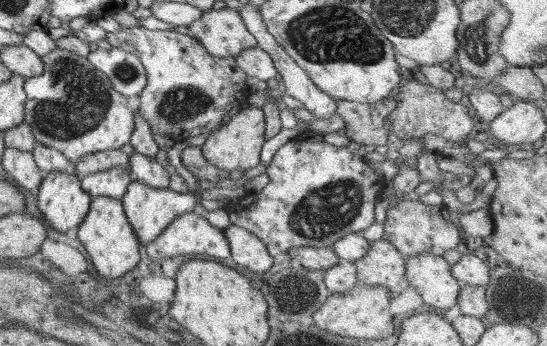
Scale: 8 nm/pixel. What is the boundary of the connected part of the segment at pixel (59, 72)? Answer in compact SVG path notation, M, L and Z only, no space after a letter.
M59 48L40 58L43 61L43 73L27 78L24 84L27 96L24 121L31 126L36 141L45 147L61 151L73 163L89 153L117 150L130 143L135 127L134 112L127 106L127 98L111 86L107 75L96 70L88 57Z

